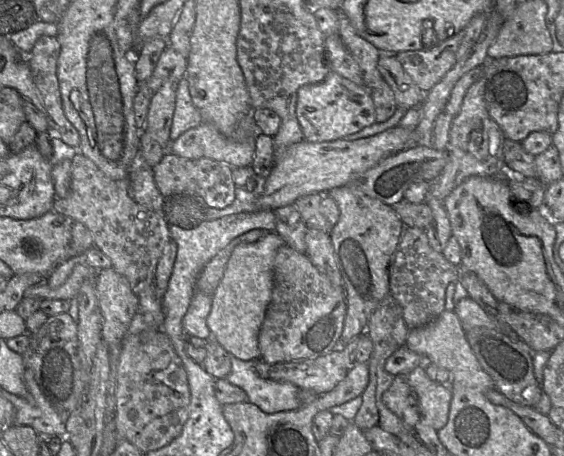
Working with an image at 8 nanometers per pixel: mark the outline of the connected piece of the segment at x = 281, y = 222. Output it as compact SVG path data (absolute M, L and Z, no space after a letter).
M293 205L280 207L274 210L276 217L275 232L294 250L305 253L305 235L307 227L299 212Z

